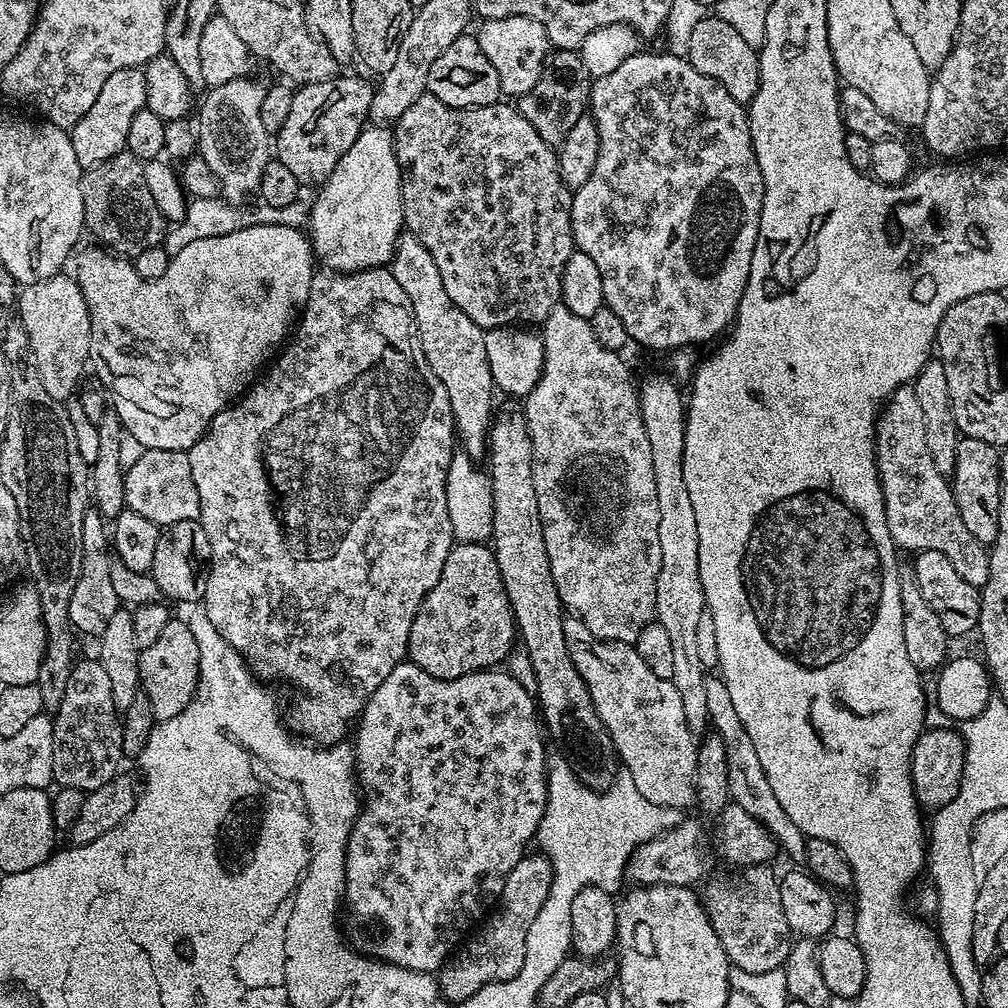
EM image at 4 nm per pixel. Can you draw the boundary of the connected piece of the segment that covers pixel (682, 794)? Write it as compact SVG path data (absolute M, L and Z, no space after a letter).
M575 614L565 615L564 634L566 636L566 650L574 662L574 670L578 670L578 674L582 678L582 682L586 686L586 690L592 699L594 710L610 734L612 744L616 748L616 755L622 761L623 771L624 768L626 771L628 771L625 772L627 779L632 781L633 786L635 786L638 790L638 794L642 794L642 798L646 798L658 806L678 808L681 810L687 809L687 804L691 805L696 799L696 753L698 751L698 742L692 735L692 731L689 730L684 724L684 715L682 714L682 698L678 694L678 690L672 684L672 681L667 680L666 678L658 678L658 674L654 674L654 670L650 670L650 666L646 666L646 662L642 662L642 658L636 652L633 645L618 644L615 642L600 640L594 634L590 634L590 630L581 622L580 617Z

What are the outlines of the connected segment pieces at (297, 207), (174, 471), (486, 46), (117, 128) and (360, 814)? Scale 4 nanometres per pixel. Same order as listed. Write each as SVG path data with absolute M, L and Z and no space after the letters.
M219 197L192 198L187 203L185 216L182 221L175 223L165 235L163 247L170 257L178 254L183 247L190 246L199 239L222 237L239 229L246 229L252 225L290 225L292 227L303 227L307 223L307 216L310 211L310 202L307 197L299 199L284 207L270 206L261 201L250 206L231 205Z
M145 448L142 458L126 469L124 481L127 511L142 514L142 518L150 518L150 522L161 526L200 519L198 486L194 486L187 452Z
M511 16L484 20L481 25L478 39L482 46L482 54L486 54L486 58L490 58L490 66L498 70L501 93L505 97L523 98L538 82L544 62L550 55L548 35L542 22L534 22L534 18L525 16Z
M143 67L123 68L106 78L98 98L94 98L94 106L82 114L78 123L70 129L74 154L78 154L81 169L87 170L96 164L114 158L119 152L127 149L127 134L134 114L142 110L146 102L146 80Z
M401 662L397 668L390 670L386 682L382 682L382 686L374 690L368 705L360 713L354 728L354 776L358 781L358 792L363 804L356 813L356 820L348 834L348 845L344 850L342 936L348 947L361 956L415 972L432 974L443 968L461 941L489 915L490 909L502 894L502 886L506 886L510 870L518 866L518 862L526 854L527 848L524 847L528 840L530 844L536 835L536 828L548 801L546 755L544 756L546 738L542 733L542 720L529 689L519 684L511 672L496 671L500 670L481 670L462 678L443 680L426 674L426 670L416 664Z

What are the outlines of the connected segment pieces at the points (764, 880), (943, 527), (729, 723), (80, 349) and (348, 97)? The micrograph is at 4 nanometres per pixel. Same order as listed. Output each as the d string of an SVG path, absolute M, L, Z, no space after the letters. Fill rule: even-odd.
M753 864L747 869L748 888L744 884L720 884L716 888L716 909L711 909L712 925L722 942L725 954L733 965L752 972L783 968L792 950L794 933L782 914L782 898L777 873L771 872L768 864Z
M901 386L892 391L876 421L876 474L880 477L880 489L884 495L886 526L897 549L904 548L911 554L926 550L938 550L954 562L954 570L970 582L970 586L983 589L988 581L989 549L979 544L966 530L966 522L955 505L949 477L943 476L930 458L930 446L926 446L926 418L918 403L915 387Z
M708 674L704 677L704 686L706 706L710 710L709 725L714 729L715 735L720 736L722 746L726 748L728 795L731 803L742 806L746 814L754 814L754 818L765 824L783 851L785 848L790 855L796 858L803 857L806 837L798 830L798 826L794 826L794 822L790 822L786 810L782 810L778 797L774 795L774 790L770 790L766 770L762 770L762 762L758 759L758 753L754 751L754 742L750 742L750 734L746 734L746 726L742 726L742 718L738 718L738 710L734 710L734 702L730 698L730 690L726 682L719 675Z
M57 274L42 282L29 284L18 296L18 319L22 326L26 326L32 361L38 366L38 374L42 374L42 386L46 386L46 394L50 394L50 398L61 402L67 401L75 393L72 391L75 390L76 383L84 372L84 363L89 363L92 350L92 327L86 298L82 298L82 290L75 278L64 275Z
M343 74L332 76L326 82L314 82L297 87L286 123L274 137L275 159L280 160L282 166L286 166L294 174L294 178L298 178L300 185L323 184L328 175L338 166L342 154L346 154L346 150L354 146L358 134L364 131L373 91L371 83L368 85L366 81L359 80L356 76L343 76Z

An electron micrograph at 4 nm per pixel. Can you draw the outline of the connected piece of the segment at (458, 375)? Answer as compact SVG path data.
M404 234L397 240L390 271L394 278L398 278L398 286L406 290L406 298L410 298L426 362L430 370L434 370L438 382L446 386L446 394L450 394L452 422L459 447L470 458L483 457L488 447L488 429L494 415L494 385L486 358L485 329L466 318L450 294L446 294L446 286L442 286L442 274L438 274L438 266L434 266L430 250L426 250L426 246L422 246L416 236Z

